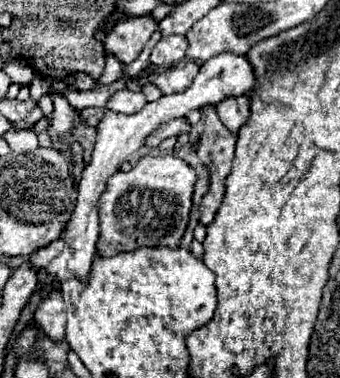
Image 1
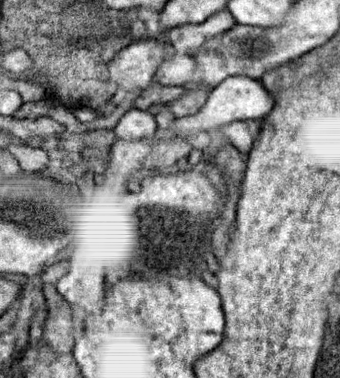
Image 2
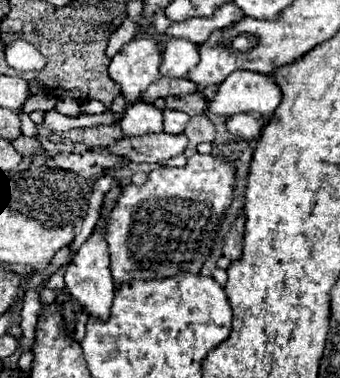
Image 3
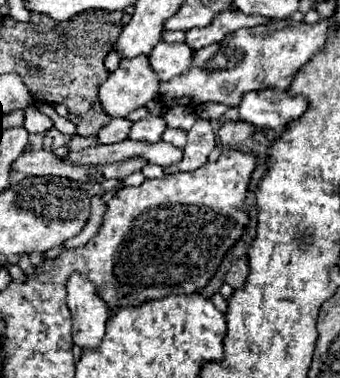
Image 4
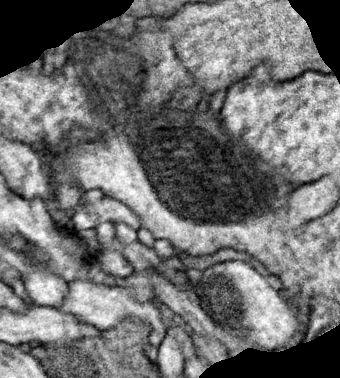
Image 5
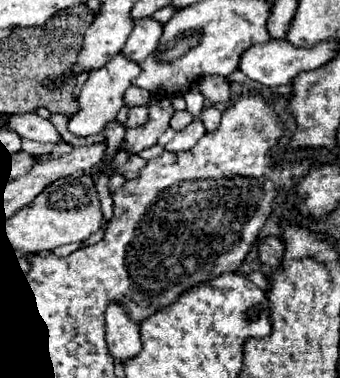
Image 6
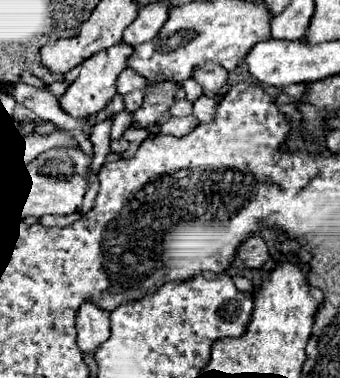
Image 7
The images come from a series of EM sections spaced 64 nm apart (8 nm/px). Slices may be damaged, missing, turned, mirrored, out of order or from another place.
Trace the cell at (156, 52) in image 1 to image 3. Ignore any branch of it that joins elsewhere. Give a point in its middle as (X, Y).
(181, 57)

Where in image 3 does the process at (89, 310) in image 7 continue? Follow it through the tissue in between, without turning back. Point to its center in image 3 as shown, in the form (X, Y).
(89, 279)

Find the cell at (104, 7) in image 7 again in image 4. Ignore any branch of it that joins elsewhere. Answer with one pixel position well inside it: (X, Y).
(161, 2)

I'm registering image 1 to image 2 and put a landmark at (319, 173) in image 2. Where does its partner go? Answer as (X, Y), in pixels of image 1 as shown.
(307, 148)

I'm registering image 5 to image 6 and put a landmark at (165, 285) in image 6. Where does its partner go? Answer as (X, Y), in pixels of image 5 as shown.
(263, 174)

